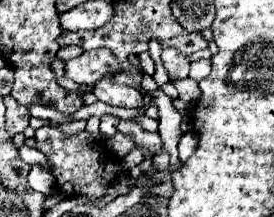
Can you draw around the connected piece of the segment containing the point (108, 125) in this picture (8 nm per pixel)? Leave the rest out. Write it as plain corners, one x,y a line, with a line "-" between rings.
112,114
102,116
102,120
100,120
100,132
102,132
102,134
114,136
114,134
116,134
116,126
118,126
116,116
112,116

